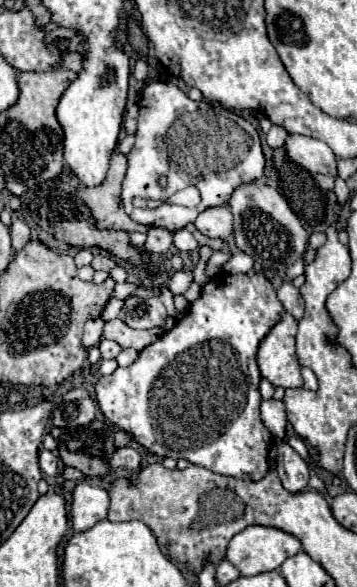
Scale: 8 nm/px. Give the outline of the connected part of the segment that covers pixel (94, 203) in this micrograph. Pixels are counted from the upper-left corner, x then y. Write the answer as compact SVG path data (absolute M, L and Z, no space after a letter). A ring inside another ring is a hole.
M115 152L111 158L111 168L107 172L107 180L99 188L81 188L81 196L85 204L91 208L93 216L99 220L99 228L125 230L125 232L147 232L149 226L133 222L123 210L121 200L121 184L127 172L127 156Z

